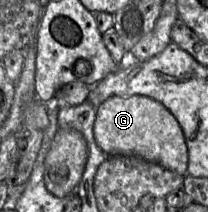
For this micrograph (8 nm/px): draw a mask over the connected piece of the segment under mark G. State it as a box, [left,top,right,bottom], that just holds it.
[93,96,188,176]

